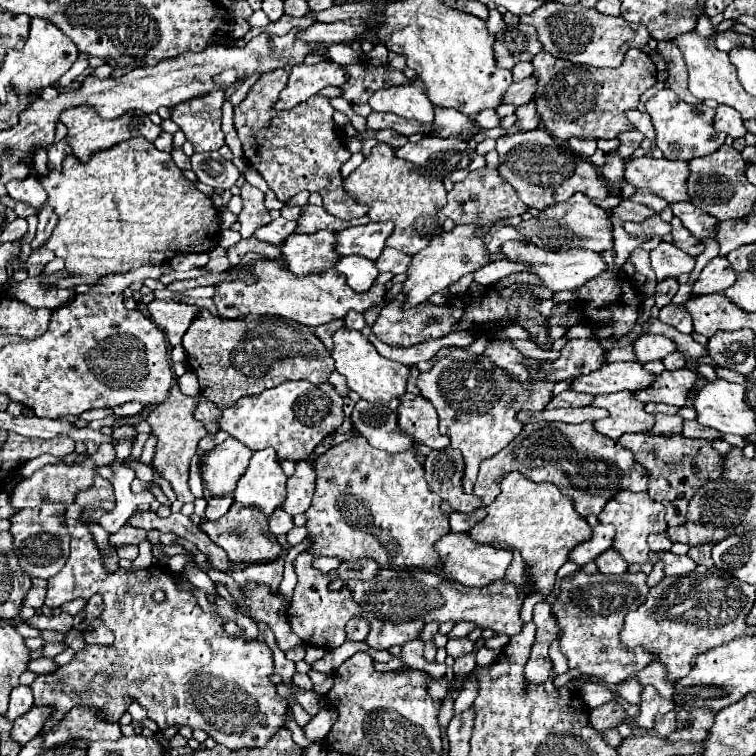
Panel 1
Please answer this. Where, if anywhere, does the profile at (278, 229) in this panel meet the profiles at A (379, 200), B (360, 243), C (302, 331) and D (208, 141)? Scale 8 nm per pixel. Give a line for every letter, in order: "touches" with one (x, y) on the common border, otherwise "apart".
A: apart
B: apart
C: apart
D: apart

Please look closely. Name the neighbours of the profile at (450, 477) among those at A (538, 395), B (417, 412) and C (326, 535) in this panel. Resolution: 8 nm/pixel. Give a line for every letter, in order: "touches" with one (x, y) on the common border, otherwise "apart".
A: touches (463, 469)
B: touches (441, 449)
C: touches (428, 485)

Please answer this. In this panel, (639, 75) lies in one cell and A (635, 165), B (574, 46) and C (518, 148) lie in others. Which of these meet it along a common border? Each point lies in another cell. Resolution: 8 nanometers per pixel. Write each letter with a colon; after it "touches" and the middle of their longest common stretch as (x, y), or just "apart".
A: apart
B: touches (587, 64)
C: touches (552, 136)

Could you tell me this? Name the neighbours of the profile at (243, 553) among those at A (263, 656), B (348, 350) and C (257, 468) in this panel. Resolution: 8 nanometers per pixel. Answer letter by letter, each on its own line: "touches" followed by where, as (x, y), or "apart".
A: apart
B: apart
C: touches (252, 506)

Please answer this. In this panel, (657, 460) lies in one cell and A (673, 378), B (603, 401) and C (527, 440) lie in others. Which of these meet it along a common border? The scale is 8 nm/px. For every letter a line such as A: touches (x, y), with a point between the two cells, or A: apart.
A: apart
B: touches (632, 432)
C: touches (637, 461)

